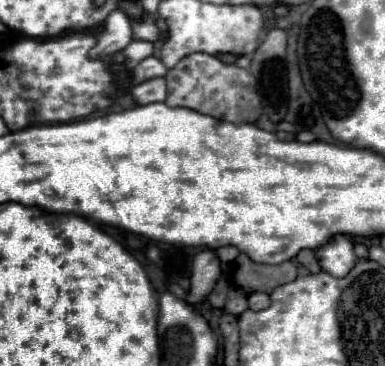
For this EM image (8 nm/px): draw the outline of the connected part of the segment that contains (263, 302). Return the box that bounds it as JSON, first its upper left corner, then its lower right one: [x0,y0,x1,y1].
[248,293,270,311]

